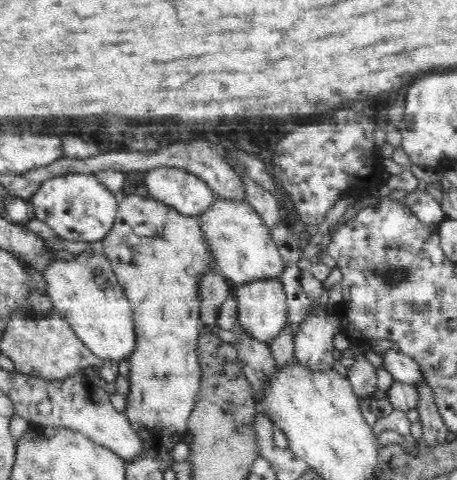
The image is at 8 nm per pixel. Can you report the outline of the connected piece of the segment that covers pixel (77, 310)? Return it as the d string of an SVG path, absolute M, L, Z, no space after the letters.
M99 242L71 258L51 260L40 272L52 308L68 319L85 345L102 359L127 360L136 343L131 306Z

